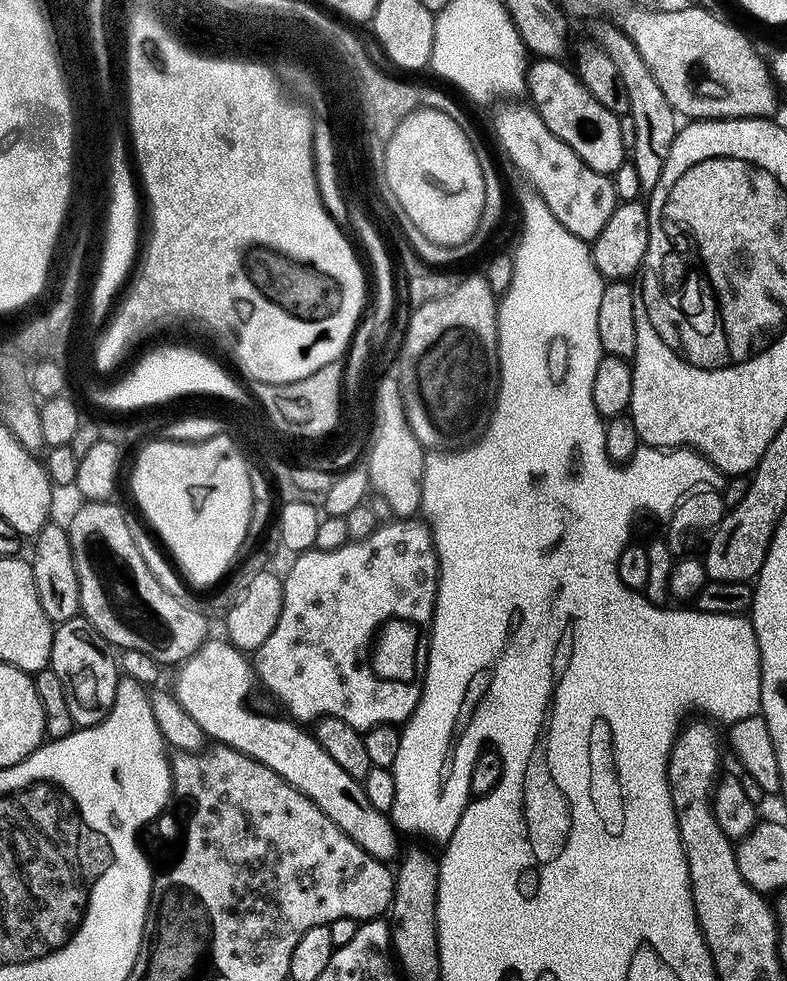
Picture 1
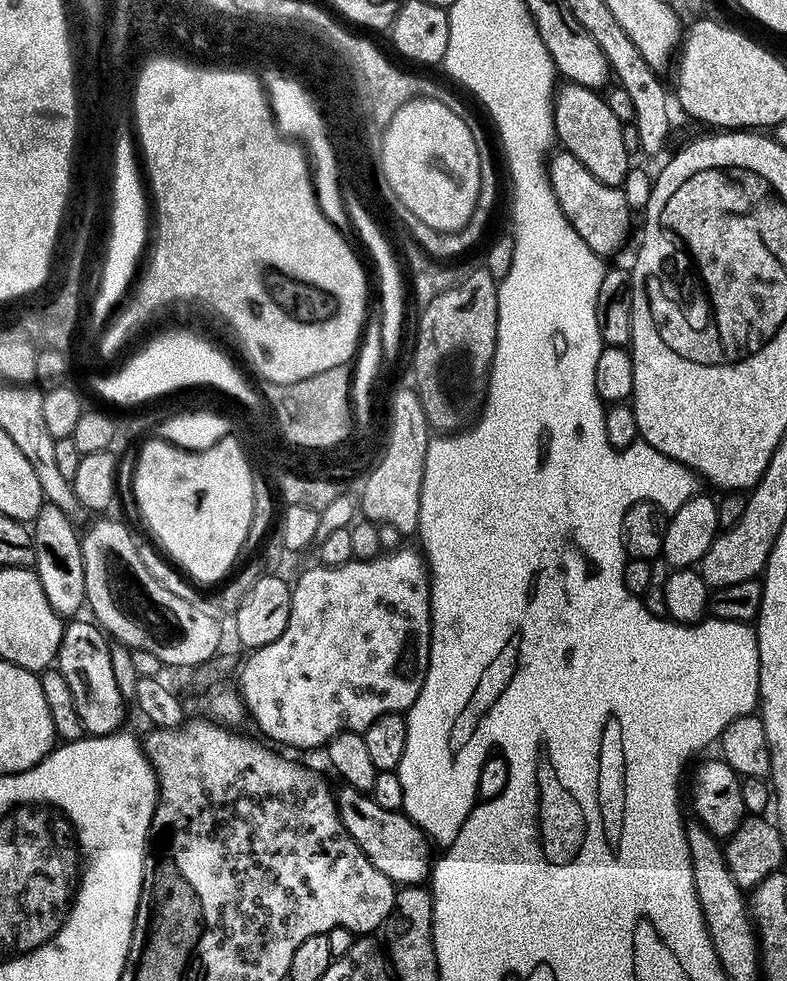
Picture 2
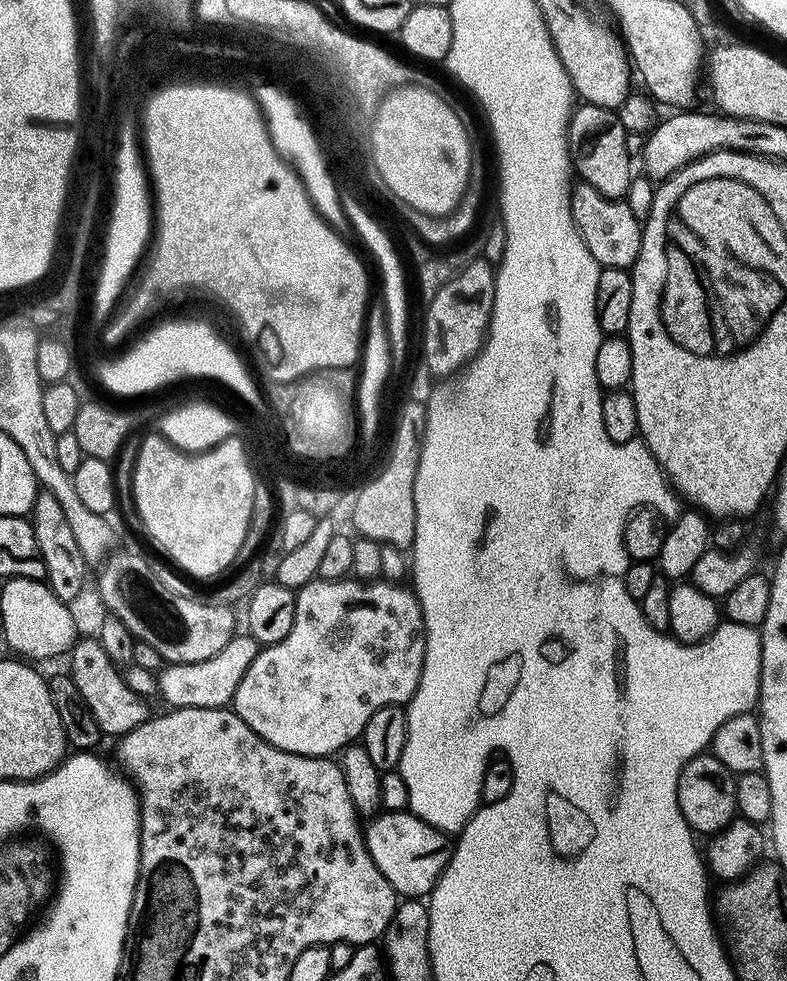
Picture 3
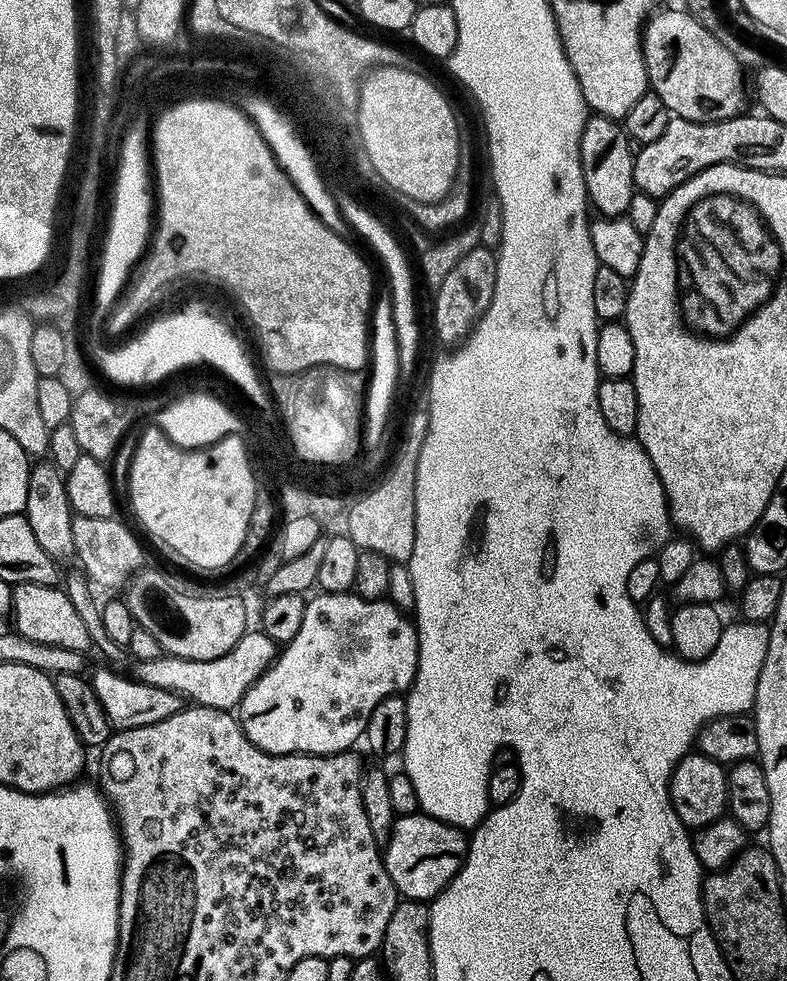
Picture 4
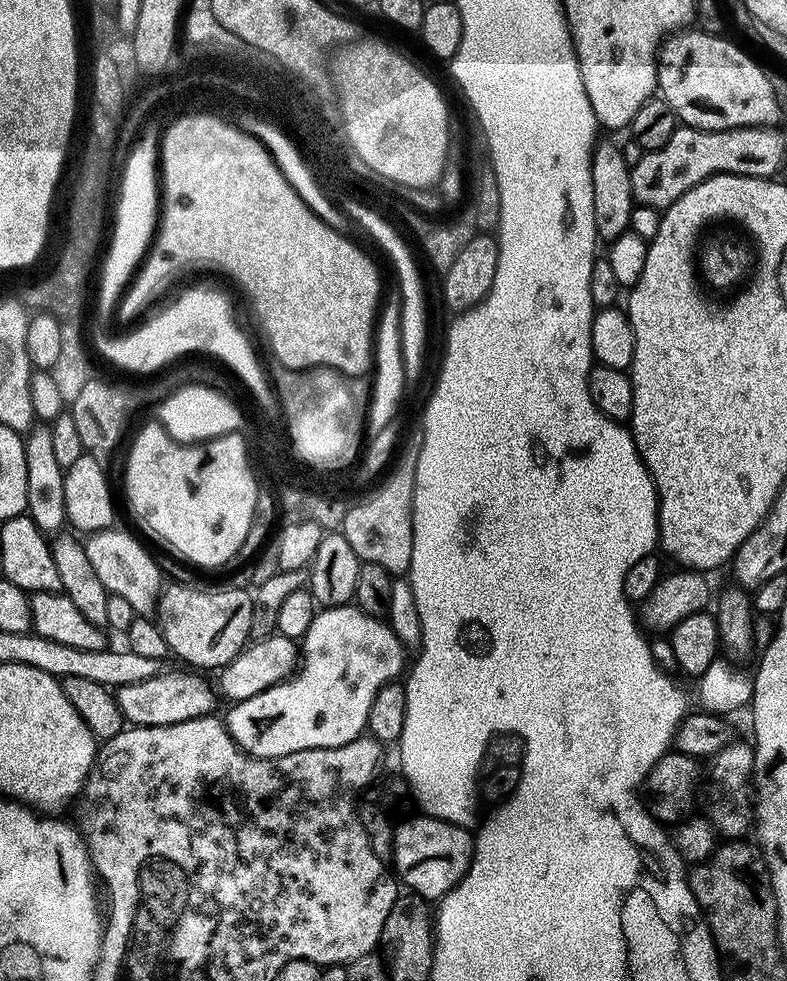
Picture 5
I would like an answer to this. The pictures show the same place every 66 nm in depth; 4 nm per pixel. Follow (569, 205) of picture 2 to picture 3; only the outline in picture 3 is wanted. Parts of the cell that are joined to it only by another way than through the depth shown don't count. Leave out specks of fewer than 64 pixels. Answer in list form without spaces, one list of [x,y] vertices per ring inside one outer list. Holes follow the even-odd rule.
[[[580,182],[572,189],[572,217],[580,237],[601,268],[631,269],[636,263],[640,253],[642,224],[627,202],[606,198],[601,192],[594,190],[594,186]]]

